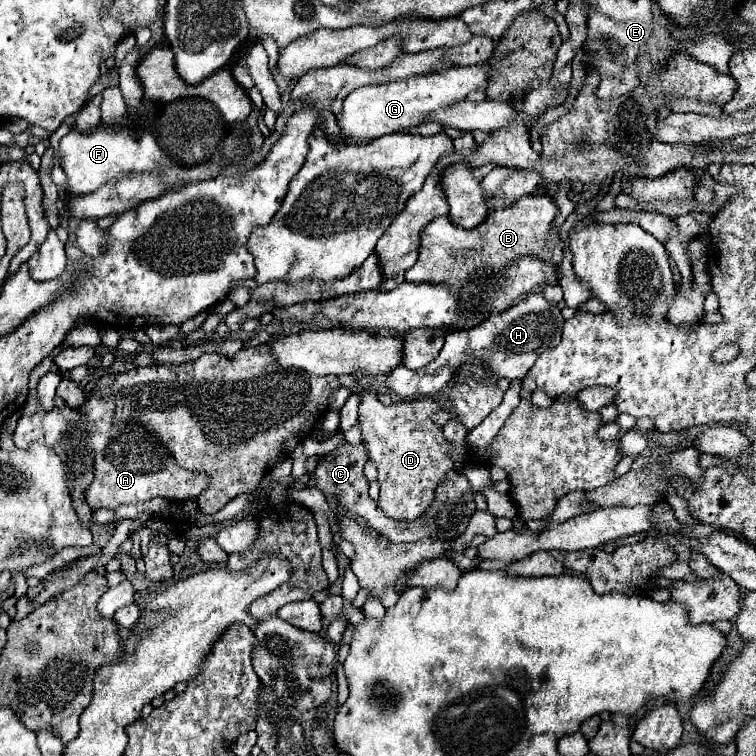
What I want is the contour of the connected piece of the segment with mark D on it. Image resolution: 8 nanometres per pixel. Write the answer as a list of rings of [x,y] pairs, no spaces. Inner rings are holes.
[[[360,379],[360,385],[360,431],[368,457],[378,469],[378,507],[386,517],[396,521],[418,519],[434,501],[436,487],[450,471],[456,469],[456,463],[450,455],[452,445],[444,439],[442,427],[432,419],[432,415],[442,407],[432,399],[400,401],[386,407],[378,401],[366,379]]]

